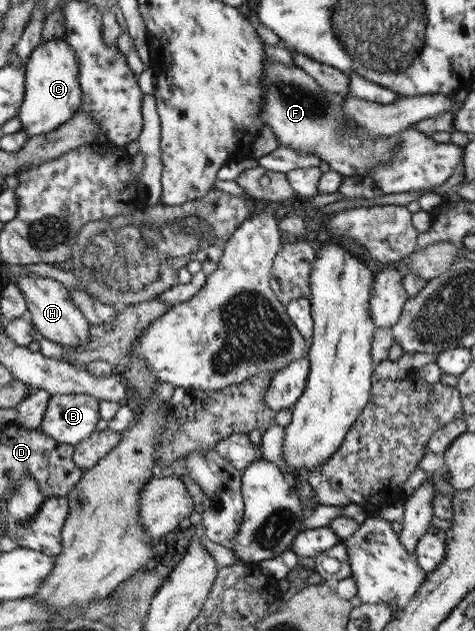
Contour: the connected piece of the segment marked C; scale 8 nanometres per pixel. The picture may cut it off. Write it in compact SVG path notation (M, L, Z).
M65 38L47 40L39 44L31 52L23 69L27 77L27 94L21 103L17 118L21 120L21 129L27 132L30 139L33 136L49 134L71 120L72 115L79 111L79 98L84 96L84 92L80 82L80 58Z

